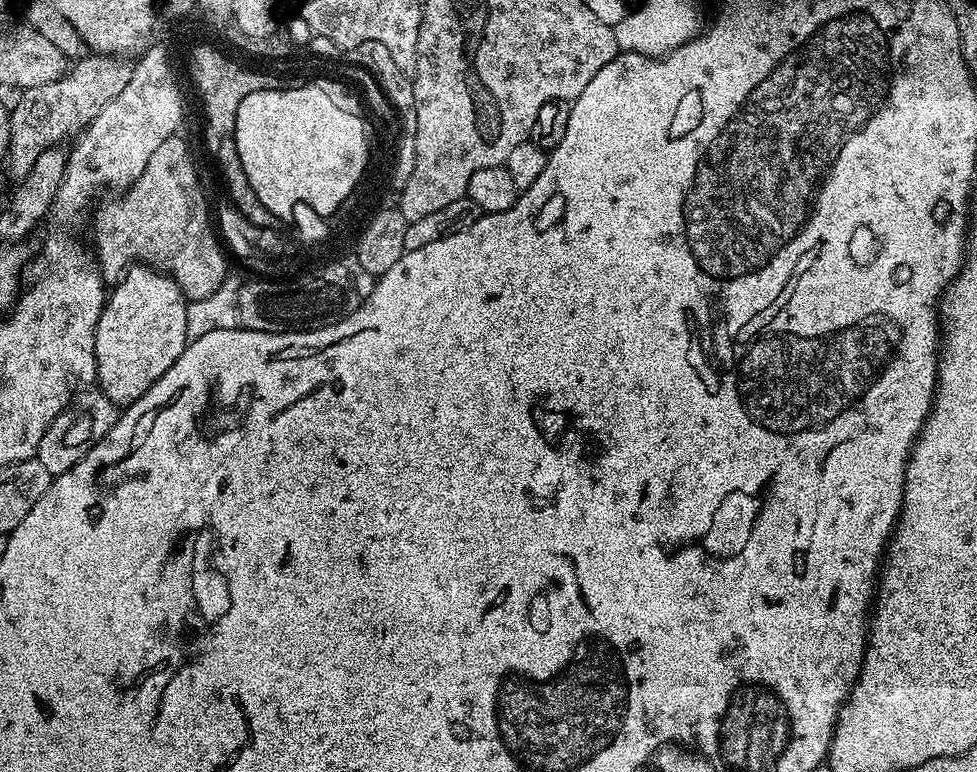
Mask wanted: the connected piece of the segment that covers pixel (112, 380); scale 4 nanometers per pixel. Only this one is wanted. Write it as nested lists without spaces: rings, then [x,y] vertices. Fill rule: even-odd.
[[[147,266],[129,268],[113,288],[96,327],[96,380],[110,402],[127,406],[174,366],[190,342],[186,328],[189,301],[172,279]]]

